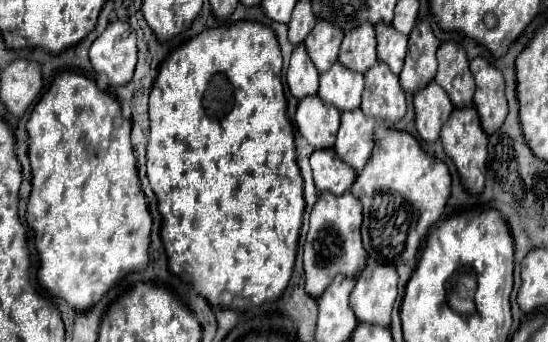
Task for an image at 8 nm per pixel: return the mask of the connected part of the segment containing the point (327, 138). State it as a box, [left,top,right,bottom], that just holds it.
[296,95,340,149]

